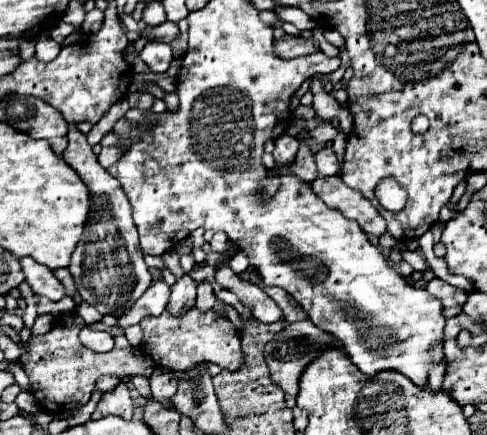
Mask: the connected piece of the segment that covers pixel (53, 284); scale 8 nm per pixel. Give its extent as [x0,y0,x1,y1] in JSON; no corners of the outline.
[19,256,65,300]

